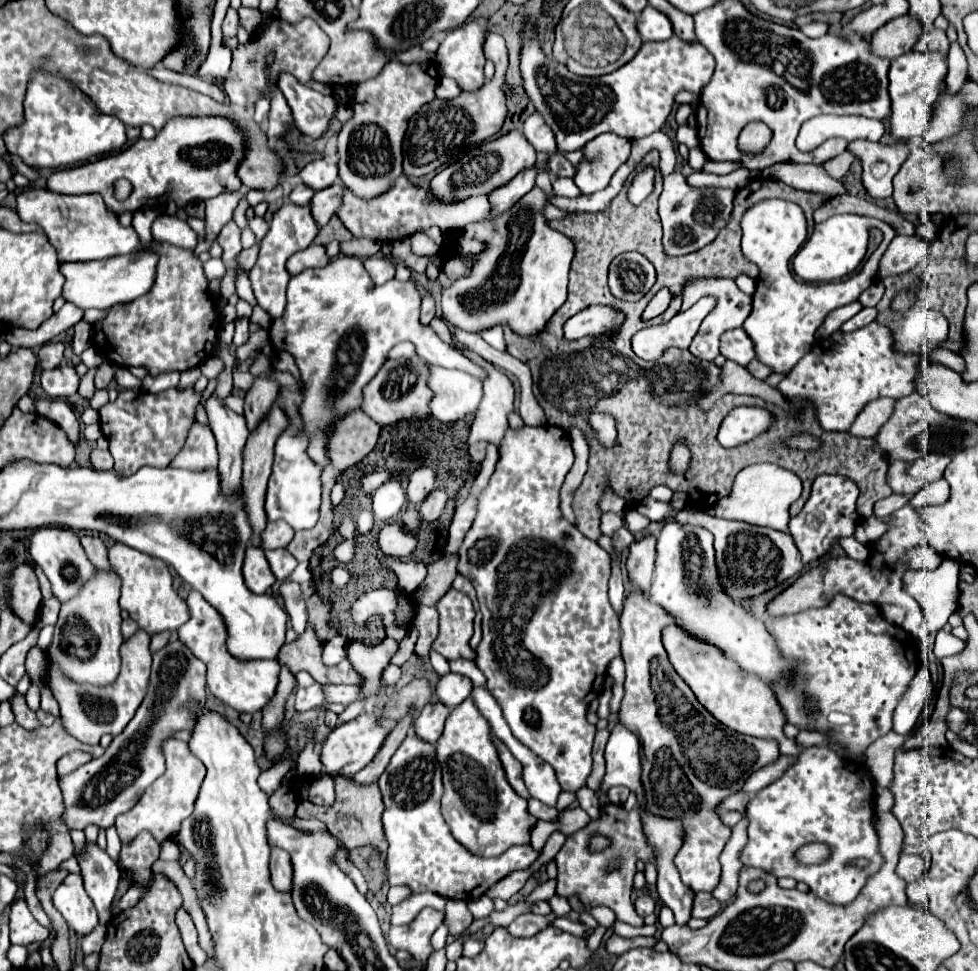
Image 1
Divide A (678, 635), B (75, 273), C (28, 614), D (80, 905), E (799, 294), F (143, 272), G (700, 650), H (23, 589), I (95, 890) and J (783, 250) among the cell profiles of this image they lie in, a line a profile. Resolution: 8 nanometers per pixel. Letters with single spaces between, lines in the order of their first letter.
A G
B F
C H
D
E J
I

